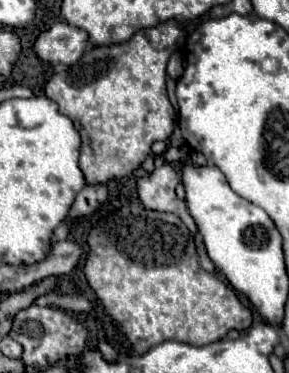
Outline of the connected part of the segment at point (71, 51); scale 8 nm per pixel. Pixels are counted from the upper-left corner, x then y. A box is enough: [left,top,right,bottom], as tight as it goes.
[35,22,89,64]

